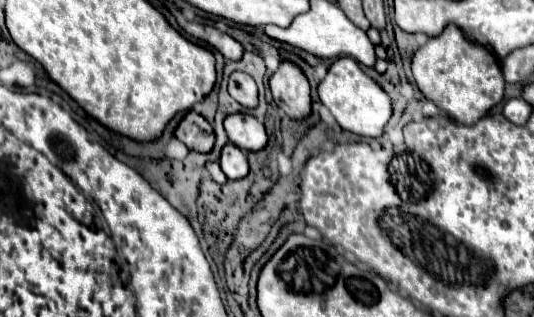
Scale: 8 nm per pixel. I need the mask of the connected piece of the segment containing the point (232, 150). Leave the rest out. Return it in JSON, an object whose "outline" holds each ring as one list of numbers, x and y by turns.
{"outline":[[231,141,225,143,219,163,221,163,221,169,227,173,227,179,241,179,249,173,245,153,237,145,233,145]]}

